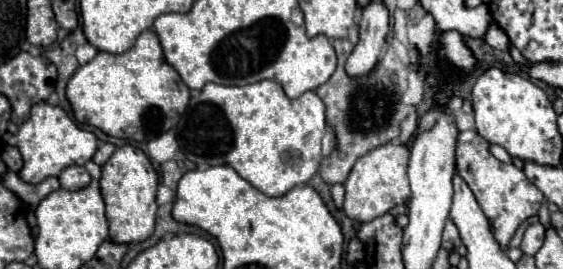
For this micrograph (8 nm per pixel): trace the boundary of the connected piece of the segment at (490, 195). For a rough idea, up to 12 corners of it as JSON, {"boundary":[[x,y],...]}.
{"boundary":[[473,130],[459,134],[457,174],[501,250],[543,194],[499,162]]}

